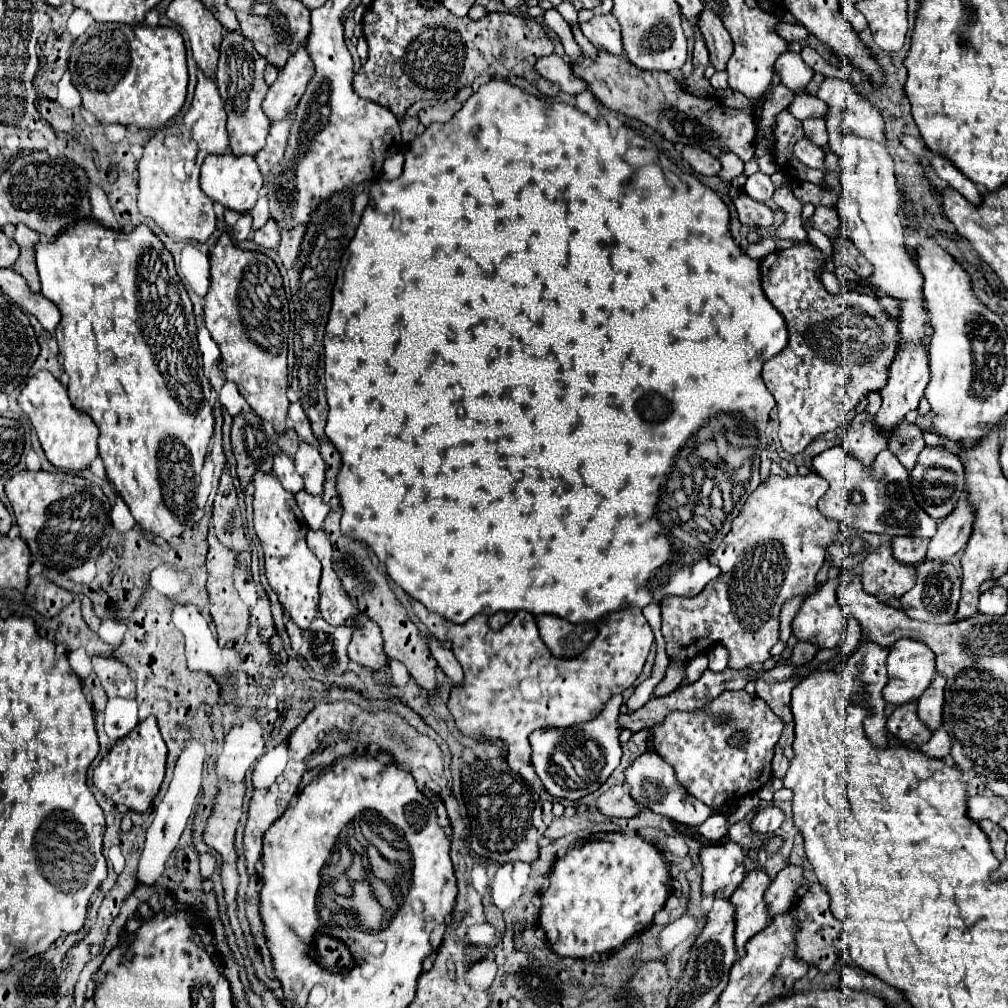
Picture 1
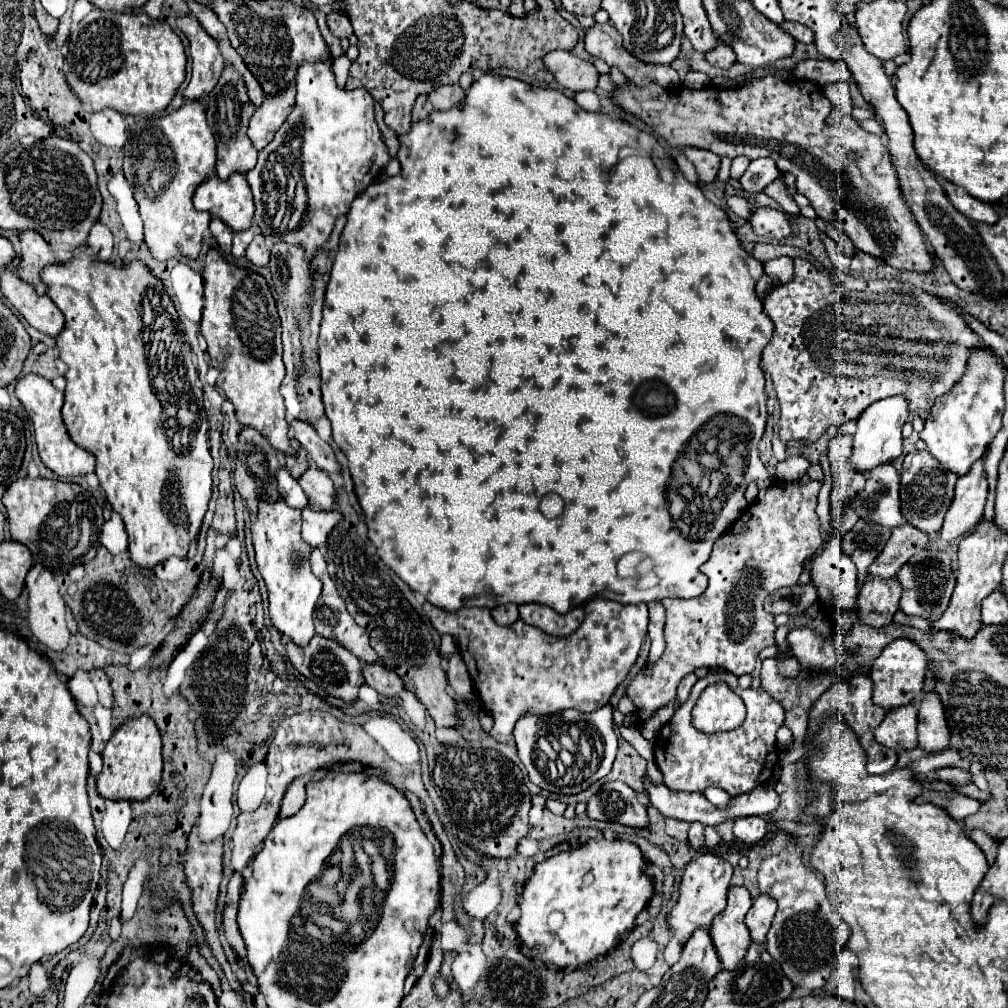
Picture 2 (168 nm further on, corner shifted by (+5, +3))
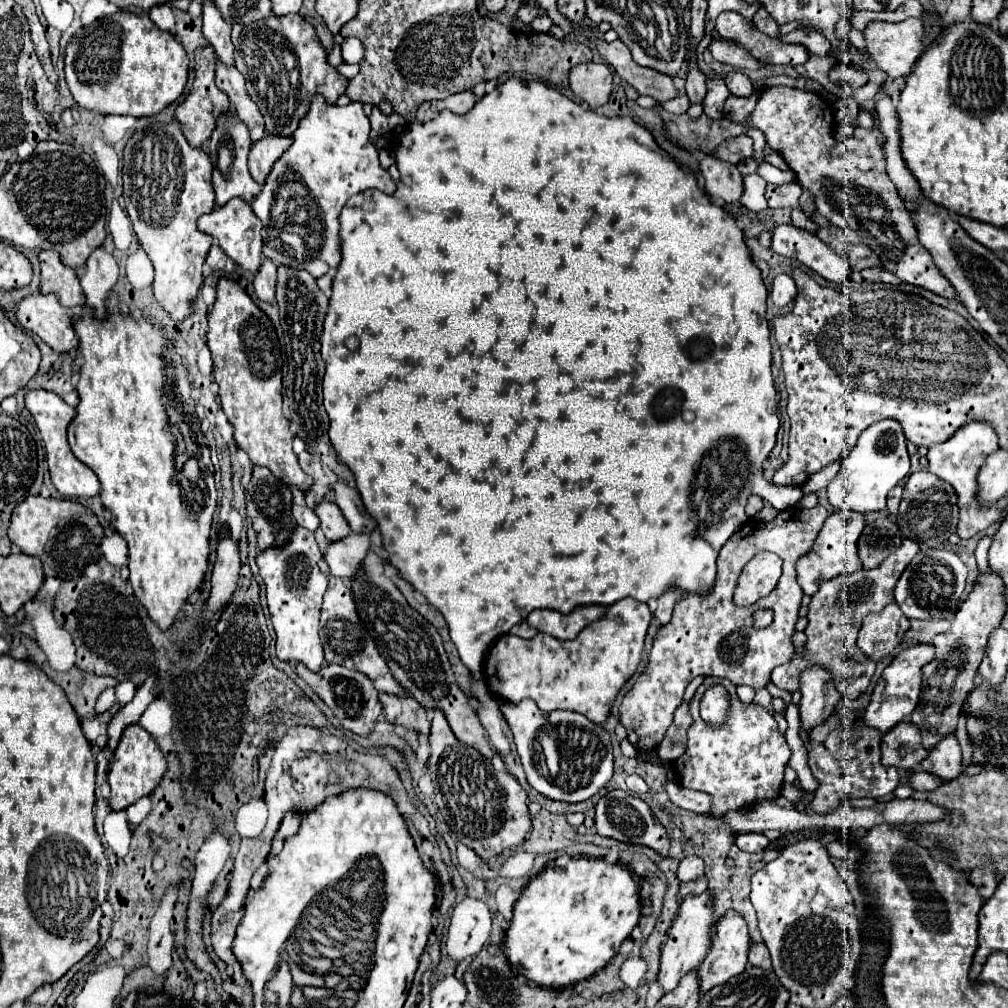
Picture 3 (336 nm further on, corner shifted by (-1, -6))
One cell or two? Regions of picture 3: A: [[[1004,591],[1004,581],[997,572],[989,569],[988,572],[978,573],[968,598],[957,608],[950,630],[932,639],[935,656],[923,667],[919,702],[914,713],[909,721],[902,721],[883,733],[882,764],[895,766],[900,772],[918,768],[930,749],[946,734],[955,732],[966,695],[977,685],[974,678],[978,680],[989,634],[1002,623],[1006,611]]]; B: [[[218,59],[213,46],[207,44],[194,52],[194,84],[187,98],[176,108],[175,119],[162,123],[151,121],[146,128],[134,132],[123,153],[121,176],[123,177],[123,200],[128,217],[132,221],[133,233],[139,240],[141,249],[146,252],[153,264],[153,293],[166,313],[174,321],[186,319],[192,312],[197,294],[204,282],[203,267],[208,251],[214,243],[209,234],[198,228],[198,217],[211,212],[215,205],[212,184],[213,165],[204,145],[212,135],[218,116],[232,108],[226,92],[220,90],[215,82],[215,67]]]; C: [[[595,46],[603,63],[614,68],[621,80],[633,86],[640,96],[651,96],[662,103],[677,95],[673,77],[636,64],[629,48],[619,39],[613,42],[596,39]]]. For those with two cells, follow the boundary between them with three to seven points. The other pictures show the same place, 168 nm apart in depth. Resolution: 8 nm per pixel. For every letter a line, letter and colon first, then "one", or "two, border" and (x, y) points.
A: two, border (909, 721), (920, 731), (921, 743), (928, 751)
B: two, border (175, 120), (179, 122), (187, 141), (192, 146), (203, 147)
C: one

